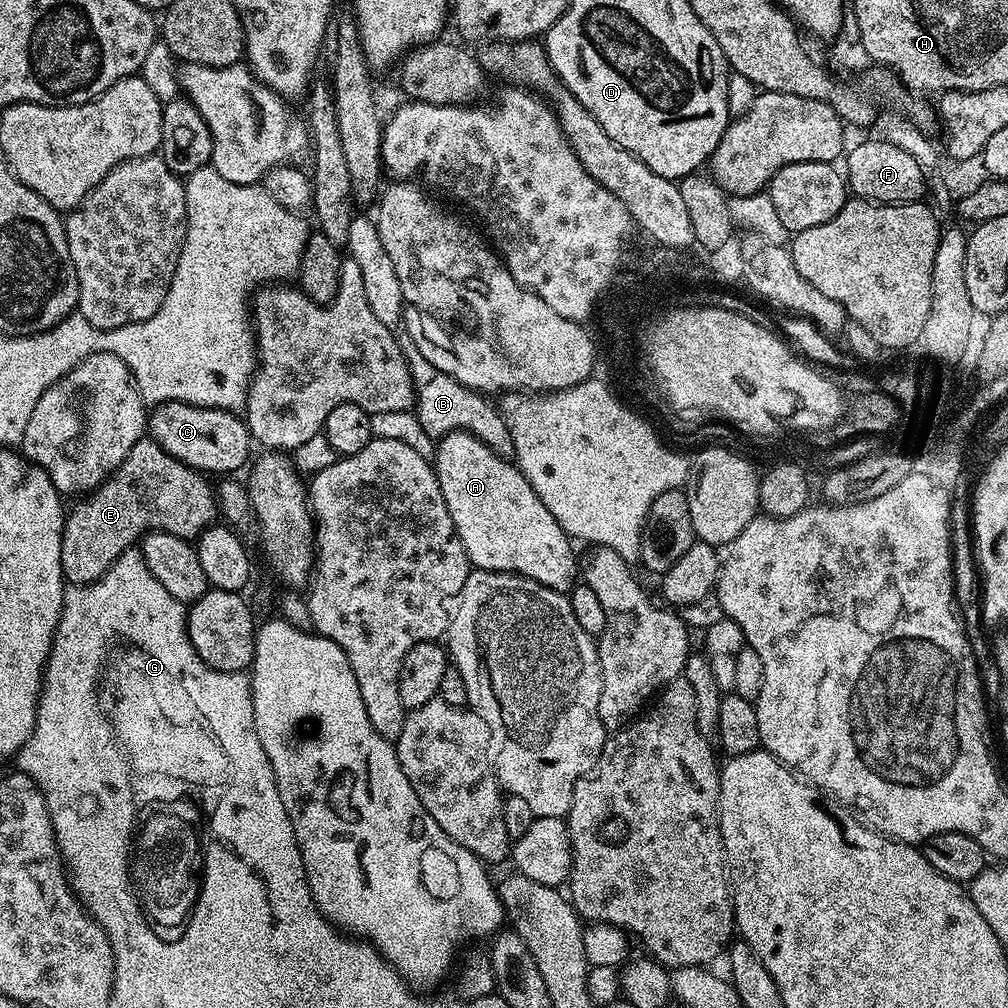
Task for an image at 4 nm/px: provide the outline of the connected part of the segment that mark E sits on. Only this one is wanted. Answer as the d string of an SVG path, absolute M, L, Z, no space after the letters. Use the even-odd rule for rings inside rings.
M145 438L137 442L116 471L65 515L62 534L65 581L74 585L100 580L109 566L147 532L165 532L191 541L212 527L218 516L217 500L213 487L205 480L187 464L182 468L156 468L156 441Z

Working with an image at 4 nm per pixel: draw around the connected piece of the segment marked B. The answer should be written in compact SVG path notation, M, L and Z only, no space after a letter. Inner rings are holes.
M404 334L399 337L401 353L408 363L410 374L413 378L413 388L416 391L414 415L418 418L420 428L426 430L426 434L433 438L439 438L451 432L469 432L477 436L490 450L505 458L517 455L518 445L514 438L510 438L510 430L506 426L503 415L495 403L492 404L487 395L475 392L472 388L462 386L450 374L442 374L434 362L426 362L422 358L422 350L412 340L412 337Z

